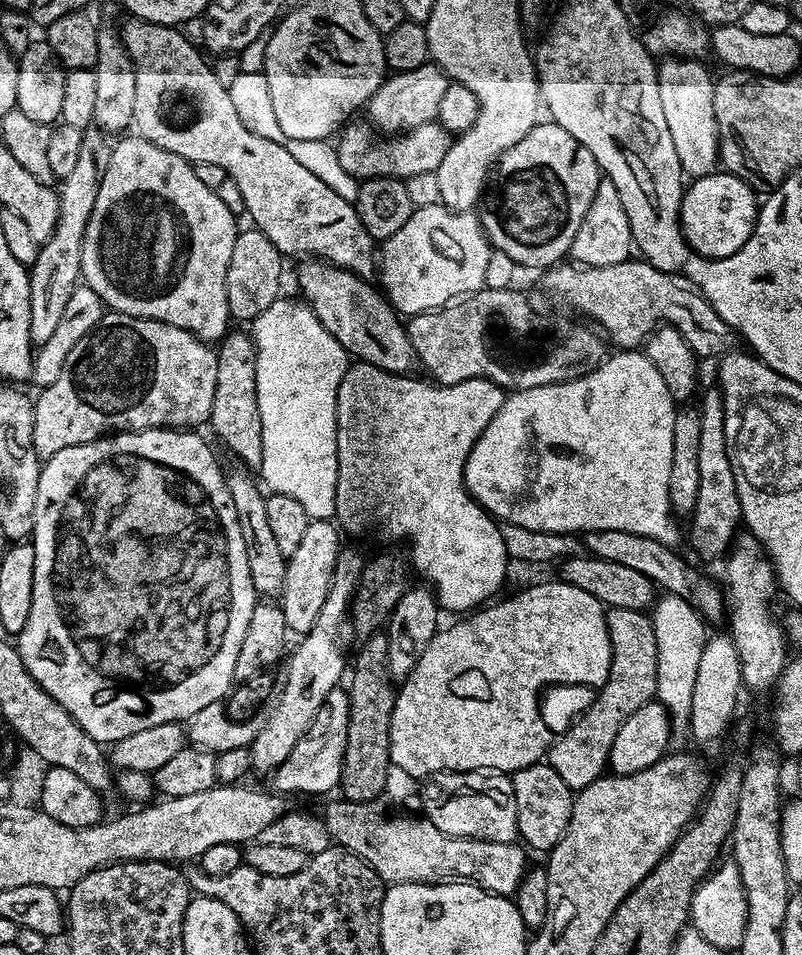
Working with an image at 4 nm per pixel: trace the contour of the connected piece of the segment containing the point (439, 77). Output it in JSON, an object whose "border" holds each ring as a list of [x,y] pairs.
{"border":[[[435,62],[423,64],[414,70],[392,72],[369,98],[366,105],[367,119],[384,134],[396,134],[435,121],[438,102],[442,102],[442,94],[448,83],[447,74]]]}

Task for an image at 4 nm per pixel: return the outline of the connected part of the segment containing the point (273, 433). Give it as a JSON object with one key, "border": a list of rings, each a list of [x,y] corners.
{"border":[[[277,298],[262,314],[258,314],[256,319],[251,321],[250,335],[256,347],[256,389],[258,390],[258,414],[262,418],[262,462],[258,469],[259,475],[264,475],[263,483],[269,484],[269,489],[278,494],[286,494],[290,498],[302,505],[302,510],[306,510],[309,520],[332,520],[336,515],[336,479],[338,478],[338,454],[336,453],[336,395],[338,386],[342,378],[350,367],[350,357],[348,351],[340,345],[337,340],[330,335],[318,322],[318,318],[307,303],[299,302],[295,304],[292,300]]]}

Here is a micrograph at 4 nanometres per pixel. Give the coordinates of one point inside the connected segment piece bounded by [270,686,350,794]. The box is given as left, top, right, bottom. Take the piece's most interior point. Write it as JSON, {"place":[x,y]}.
{"place":[315,765]}

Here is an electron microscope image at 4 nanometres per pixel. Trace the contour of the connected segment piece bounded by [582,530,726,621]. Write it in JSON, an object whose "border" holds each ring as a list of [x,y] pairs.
{"border":[[[598,530],[583,533],[582,540],[589,553],[598,558],[606,558],[606,562],[618,562],[622,566],[631,566],[638,574],[646,574],[657,589],[673,596],[681,596],[690,601],[693,608],[700,613],[705,621],[720,620],[726,616],[726,596],[708,576],[703,576],[696,568],[691,568],[682,557],[676,553],[675,547],[658,542],[642,534],[630,534],[626,530]]]}

